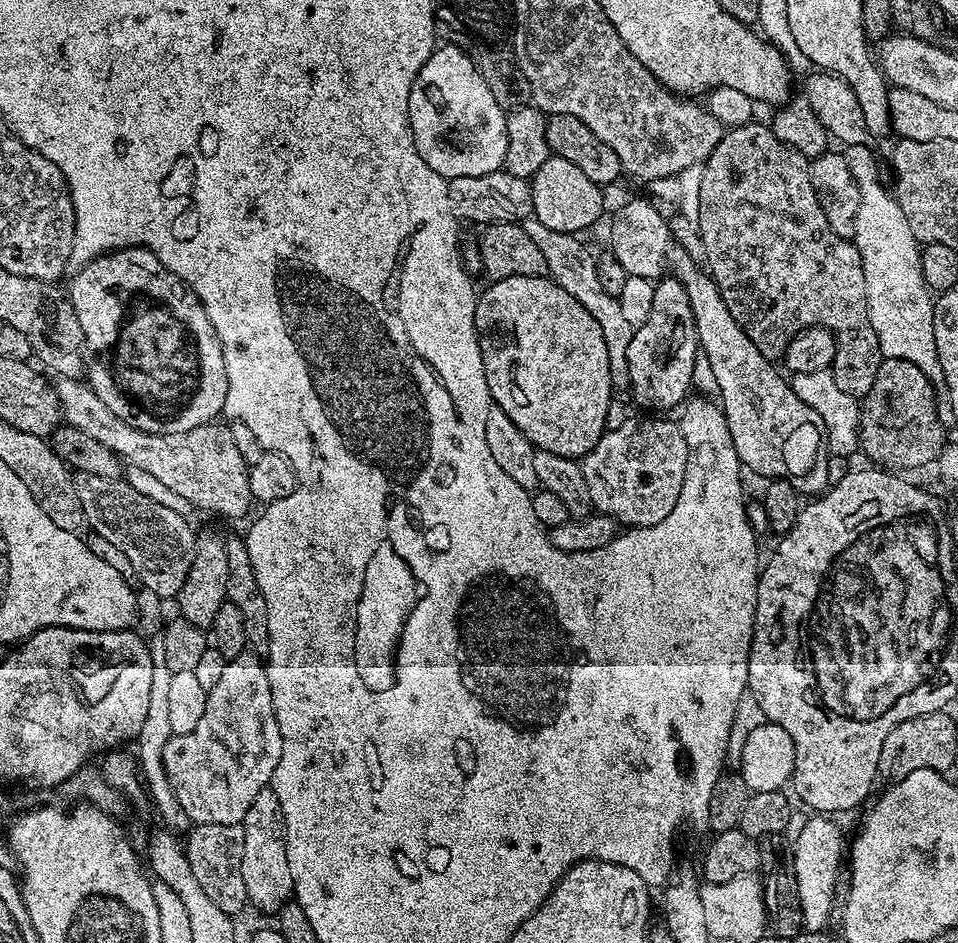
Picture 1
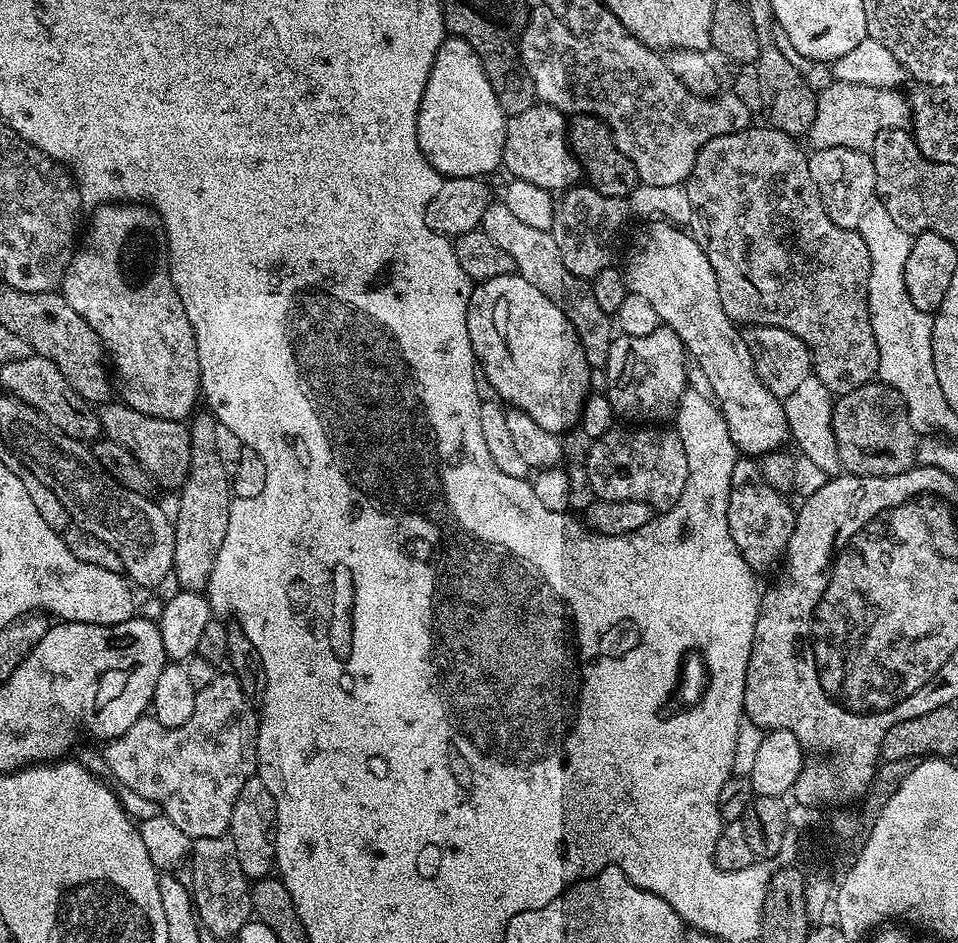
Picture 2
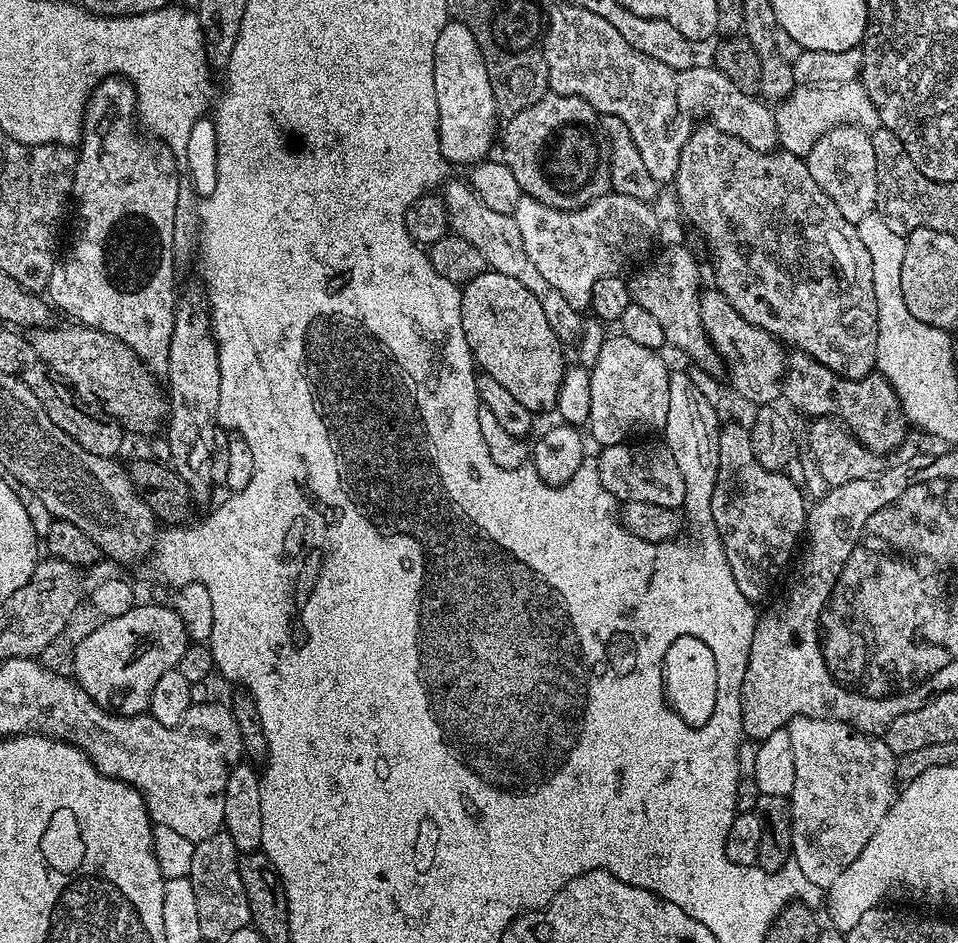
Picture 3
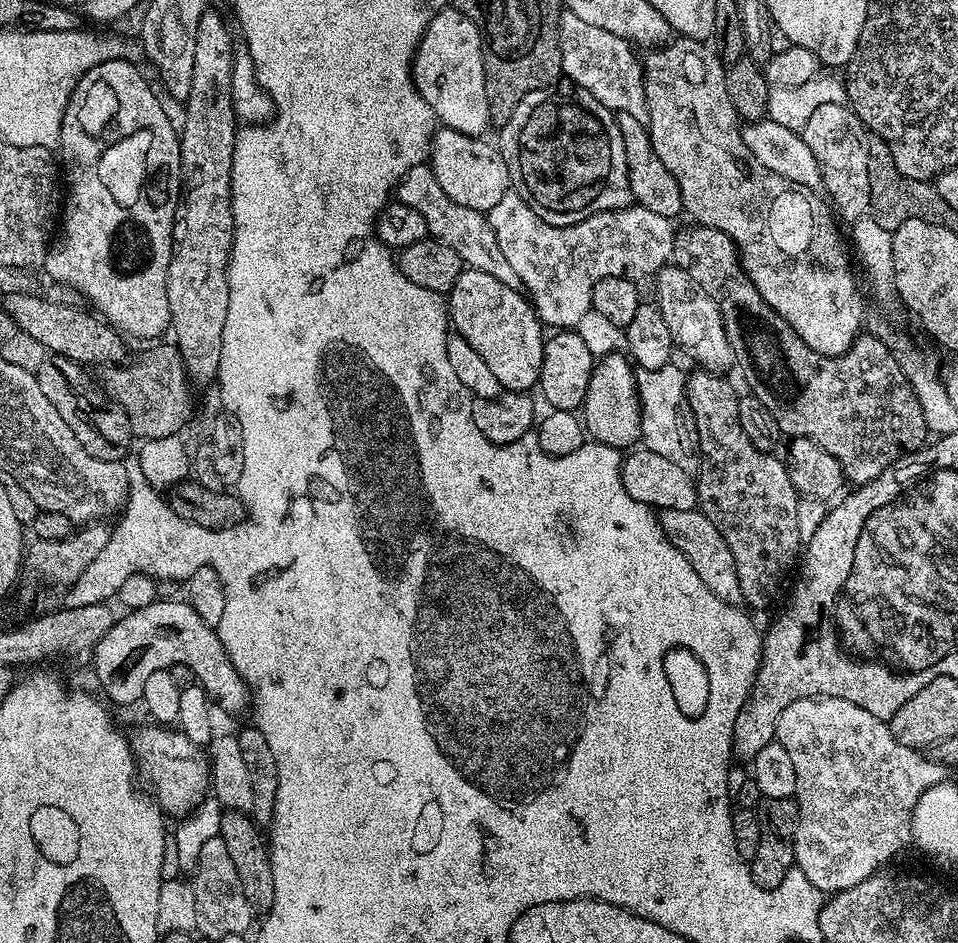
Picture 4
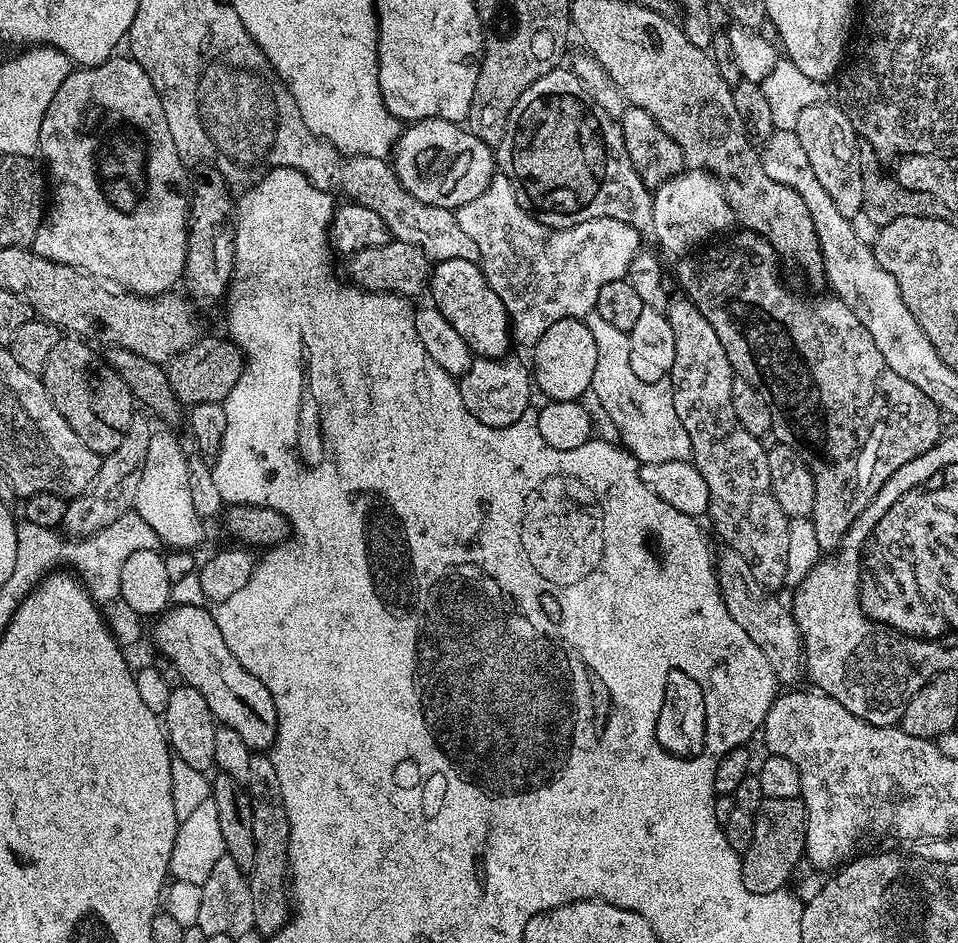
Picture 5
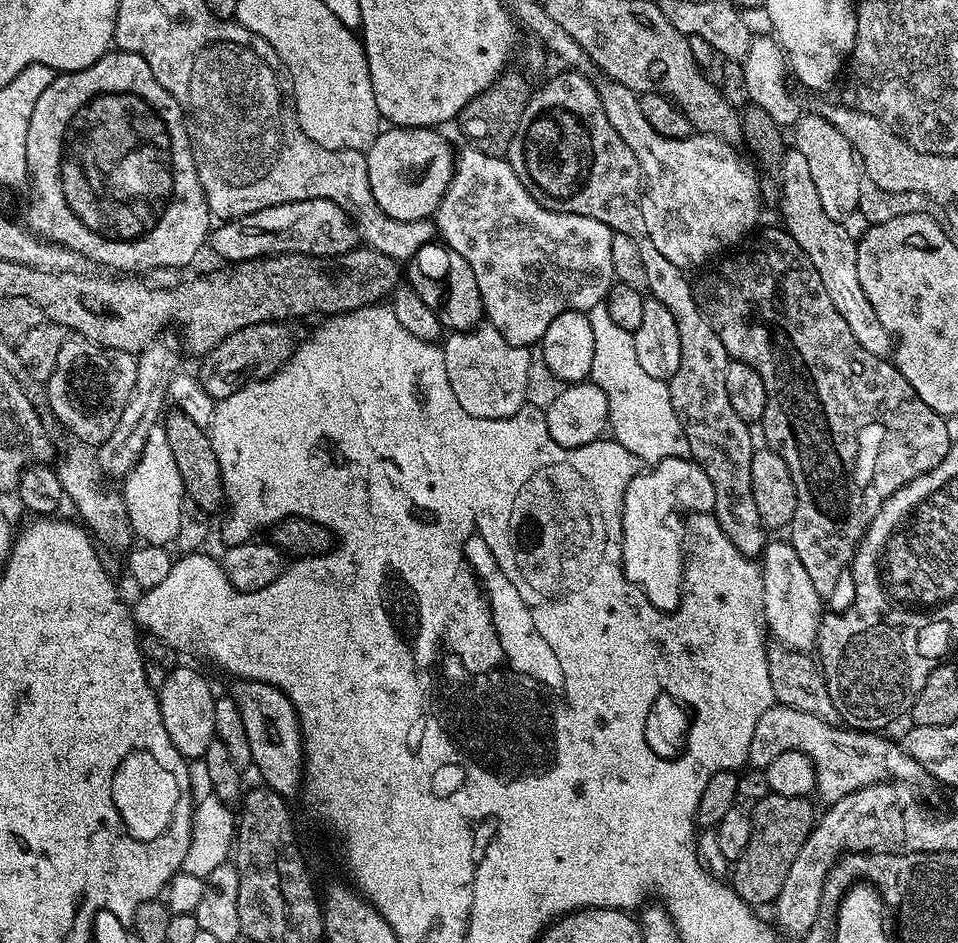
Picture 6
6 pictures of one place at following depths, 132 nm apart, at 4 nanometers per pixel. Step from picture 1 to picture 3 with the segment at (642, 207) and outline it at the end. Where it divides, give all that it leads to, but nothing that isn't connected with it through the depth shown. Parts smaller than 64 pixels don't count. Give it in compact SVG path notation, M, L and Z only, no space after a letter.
M664 248L636 277L628 280L632 303L654 314L655 320L662 325L662 334L669 345L673 344L680 352L689 356L691 363L700 367L711 376L719 377L722 361L716 348L708 341L702 326L700 313L700 268L688 248Z

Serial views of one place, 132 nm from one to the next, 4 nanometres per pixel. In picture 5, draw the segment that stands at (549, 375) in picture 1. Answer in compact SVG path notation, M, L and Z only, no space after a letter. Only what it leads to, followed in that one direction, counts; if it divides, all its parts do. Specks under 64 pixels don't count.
M450 258L439 261L432 269L431 292L431 303L442 314L442 318L446 318L446 322L450 322L450 326L454 326L454 330L458 330L458 334L462 334L462 339L471 346L477 357L486 360L498 360L509 355L508 347L513 347L514 341L512 323L508 321L508 311L506 306L502 306L502 298L498 298L498 294L494 294L494 290L490 290L484 277L484 270L477 261L466 258Z

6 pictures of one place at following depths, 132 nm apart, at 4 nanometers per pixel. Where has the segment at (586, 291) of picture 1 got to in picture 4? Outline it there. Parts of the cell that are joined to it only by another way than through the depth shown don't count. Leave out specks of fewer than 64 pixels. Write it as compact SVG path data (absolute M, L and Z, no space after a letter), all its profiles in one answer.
M427 163L414 166L396 185L395 199L401 204L410 206L426 218L428 235L433 240L440 240L460 255L460 259L470 268L477 268L486 274L494 274L498 282L515 285L517 283L514 270L510 270L510 262L498 250L498 238L494 238L494 230L490 226L487 215L478 210L470 210L470 206L458 206L438 186L438 178L434 178L431 167Z

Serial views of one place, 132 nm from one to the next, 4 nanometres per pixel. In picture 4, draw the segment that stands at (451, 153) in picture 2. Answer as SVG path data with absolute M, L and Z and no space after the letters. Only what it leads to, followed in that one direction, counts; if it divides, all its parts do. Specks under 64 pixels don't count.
M445 6L430 22L430 26L426 26L426 34L422 34L420 45L416 47L416 56L412 60L412 80L422 98L430 102L437 121L443 127L478 137L483 137L484 131L490 128L490 110L484 85L484 37L480 35L480 27L470 22L470 18L463 16L457 8Z

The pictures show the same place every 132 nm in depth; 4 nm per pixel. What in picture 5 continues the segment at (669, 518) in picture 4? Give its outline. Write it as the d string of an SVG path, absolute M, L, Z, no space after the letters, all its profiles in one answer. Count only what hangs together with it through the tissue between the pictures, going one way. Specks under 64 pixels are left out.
M724 550L724 553L715 557L716 577L720 593L724 599L726 610L730 610L730 618L750 634L750 639L754 641L754 646L766 654L766 662L770 662L770 670L774 670L777 681L784 686L796 686L801 679L806 676L804 666L804 639L800 636L800 631L796 625L796 619L791 611L779 600L779 595L773 594L769 589L754 578L754 573L750 571L750 565L742 559L742 554L731 550Z

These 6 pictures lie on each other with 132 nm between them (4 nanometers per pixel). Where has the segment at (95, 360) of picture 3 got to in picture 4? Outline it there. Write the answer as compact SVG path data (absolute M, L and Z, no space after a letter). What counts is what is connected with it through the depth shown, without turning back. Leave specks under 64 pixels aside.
M172 342L159 344L145 347L148 349L137 360L132 358L119 366L109 367L102 379L104 391L126 410L132 423L132 435L141 441L180 436L192 416L194 388L185 373L180 349Z

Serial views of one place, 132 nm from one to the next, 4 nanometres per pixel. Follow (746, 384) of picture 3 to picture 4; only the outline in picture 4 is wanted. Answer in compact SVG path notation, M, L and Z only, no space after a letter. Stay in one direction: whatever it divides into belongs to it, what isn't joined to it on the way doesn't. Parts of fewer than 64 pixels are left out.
M665 266L656 273L654 277L656 283L656 297L654 303L660 309L662 318L666 318L666 327L672 335L673 345L677 349L685 348L694 359L697 360L701 369L710 372L720 372L724 368L733 367L734 357L730 338L726 334L724 319L720 316L718 306L686 274L686 270L675 266Z

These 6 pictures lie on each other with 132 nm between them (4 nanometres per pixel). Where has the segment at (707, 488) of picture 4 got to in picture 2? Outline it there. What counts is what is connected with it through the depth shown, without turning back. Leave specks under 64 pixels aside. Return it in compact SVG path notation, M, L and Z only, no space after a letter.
M738 458L734 462L734 474L730 474L730 502L726 522L730 522L730 538L752 567L752 571L763 574L767 568L775 569L784 559L790 534L794 534L797 509L792 508L785 493L774 490L766 478L762 478L759 463L752 458Z

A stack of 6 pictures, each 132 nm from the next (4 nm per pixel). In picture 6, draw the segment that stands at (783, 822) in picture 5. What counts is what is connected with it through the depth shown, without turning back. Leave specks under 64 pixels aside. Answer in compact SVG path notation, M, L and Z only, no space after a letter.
M769 792L766 798L751 805L750 842L746 842L746 850L742 850L742 854L730 868L730 887L748 904L771 905L778 898L782 882L786 882L786 874L790 874L790 865L794 863L794 858L798 858L802 842L806 842L818 819L817 809L812 809L812 802L807 796Z

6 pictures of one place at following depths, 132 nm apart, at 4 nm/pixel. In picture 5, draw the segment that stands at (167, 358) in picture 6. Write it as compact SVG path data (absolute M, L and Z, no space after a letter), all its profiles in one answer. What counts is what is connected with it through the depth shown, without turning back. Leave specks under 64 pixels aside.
M133 415L130 430L126 430L126 438L122 438L118 450L101 459L100 469L92 485L82 495L68 500L62 528L69 537L92 536L98 530L110 526L110 522L118 522L122 514L133 511L138 494L138 482L142 482L142 470L146 466L146 450L150 450L150 438L154 431L153 425L148 425L149 417L144 416Z

